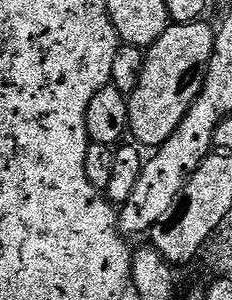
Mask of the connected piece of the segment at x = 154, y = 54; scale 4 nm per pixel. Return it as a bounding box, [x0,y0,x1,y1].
[128,19,216,147]

